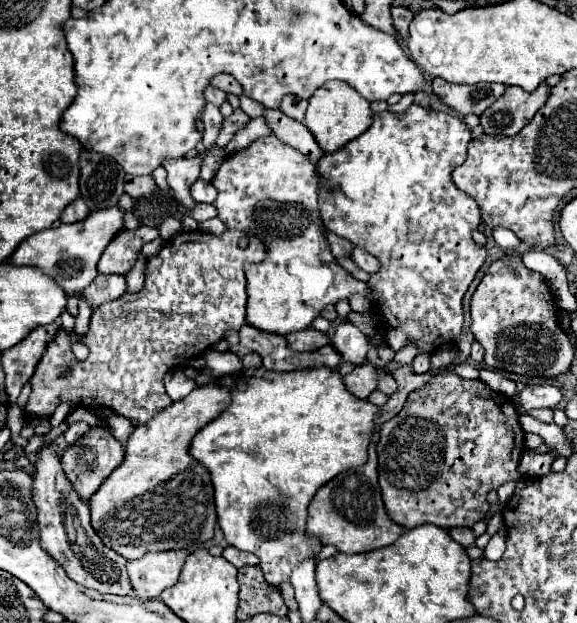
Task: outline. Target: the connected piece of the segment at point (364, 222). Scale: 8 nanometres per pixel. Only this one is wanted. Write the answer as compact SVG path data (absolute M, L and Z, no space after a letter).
M413 103L408 110L404 110L402 114L394 114L394 112L380 112L374 114L374 122L372 128L368 128L360 138L354 138L352 142L348 142L348 146L340 148L336 154L324 154L322 160L316 164L318 174L320 174L320 218L324 222L324 226L328 230L332 230L334 234L350 240L356 246L364 246L364 250L368 250L372 256L378 258L380 262L380 270L376 274L370 274L370 280L366 282L368 288L374 294L374 306L372 312L376 314L376 324L378 330L384 332L386 336L386 344L398 352L400 348L404 348L408 342L414 344L420 354L432 354L448 344L454 344L454 340L460 336L462 332L462 324L464 324L464 316L462 316L462 298L470 286L470 282L474 280L476 272L482 268L482 264L486 262L486 248L478 246L472 238L472 230L478 228L478 224L482 222L480 218L480 208L474 202L474 198L470 198L468 194L464 194L462 190L456 188L456 184L452 182L452 170L456 166L460 166L466 160L466 146L472 140L470 136L470 128L456 116L446 114L446 112L434 112L434 110L418 106Z

